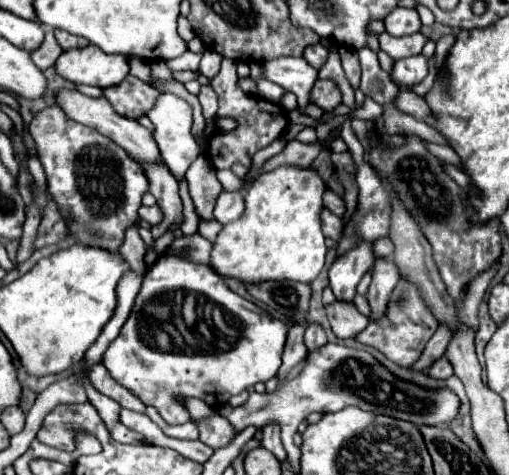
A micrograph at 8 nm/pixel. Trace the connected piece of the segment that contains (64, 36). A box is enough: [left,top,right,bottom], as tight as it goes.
[55,31,89,51]

